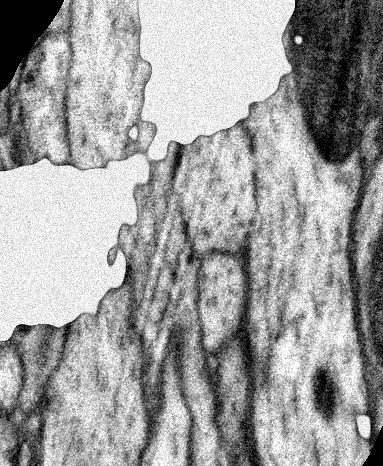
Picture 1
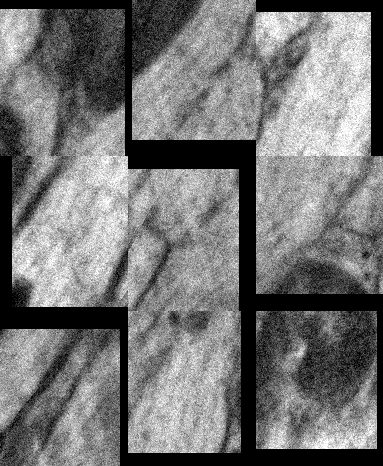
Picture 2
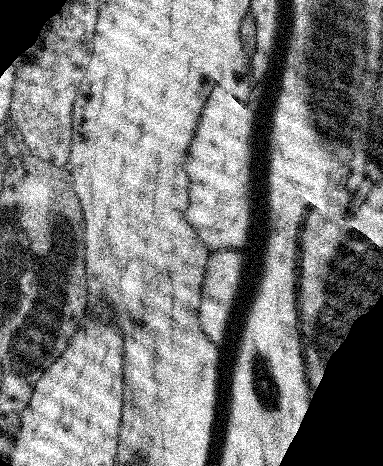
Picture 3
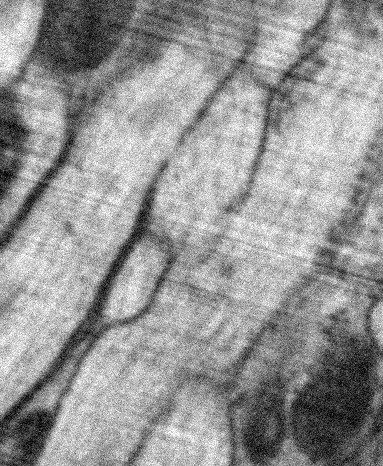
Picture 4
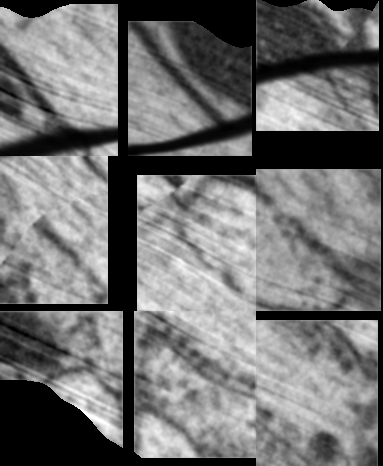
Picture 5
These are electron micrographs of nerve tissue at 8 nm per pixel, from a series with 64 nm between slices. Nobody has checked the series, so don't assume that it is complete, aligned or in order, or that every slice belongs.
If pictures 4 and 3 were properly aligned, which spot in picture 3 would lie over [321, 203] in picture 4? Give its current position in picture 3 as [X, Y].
[107, 127]

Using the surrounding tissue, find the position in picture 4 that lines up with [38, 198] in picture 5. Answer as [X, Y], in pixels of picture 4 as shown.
[192, 353]

